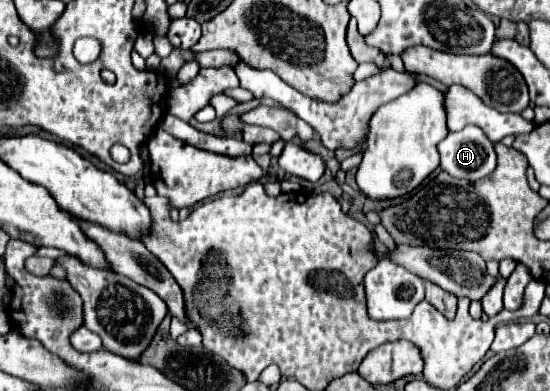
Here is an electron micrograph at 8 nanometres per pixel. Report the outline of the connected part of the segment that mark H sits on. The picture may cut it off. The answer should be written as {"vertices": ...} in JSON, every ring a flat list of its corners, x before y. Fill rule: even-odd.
{"vertices":[[465,126,459,132,449,132,437,148,441,154,441,170,455,178,479,180,491,174,497,164,493,142,479,126]]}

